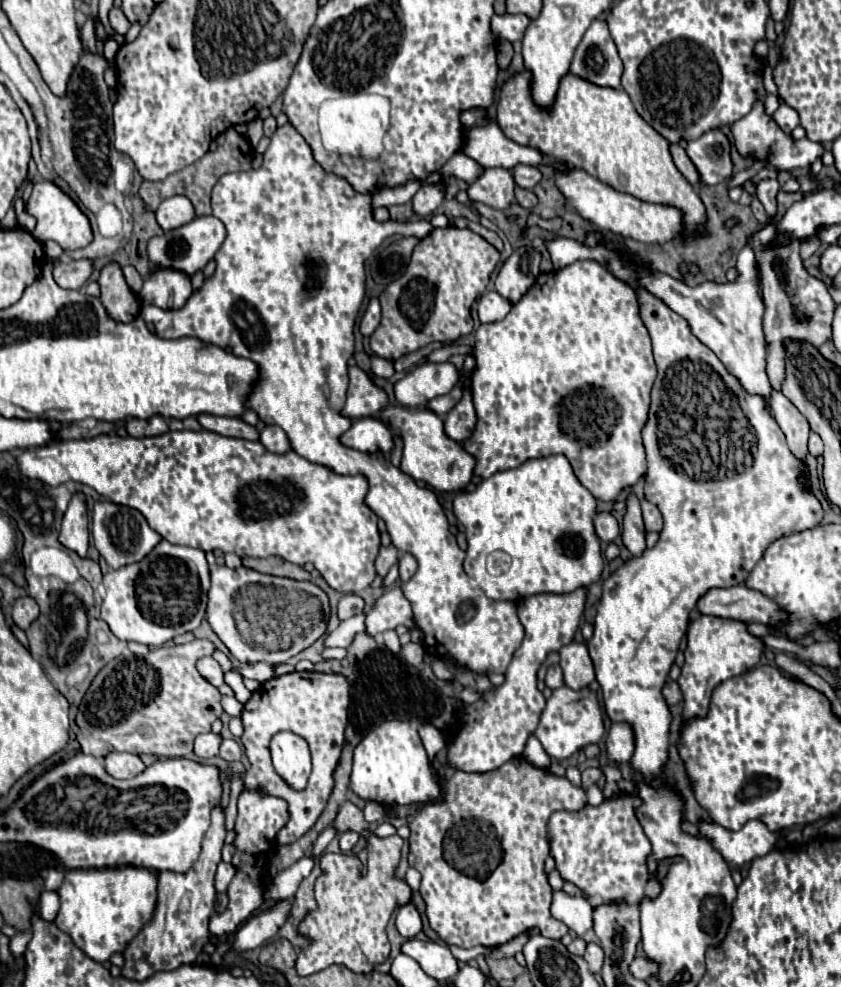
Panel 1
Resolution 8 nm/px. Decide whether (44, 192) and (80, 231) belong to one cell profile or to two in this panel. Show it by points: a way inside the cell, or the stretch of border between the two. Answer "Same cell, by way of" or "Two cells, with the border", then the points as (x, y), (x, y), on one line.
Same cell, by way of (82, 223)

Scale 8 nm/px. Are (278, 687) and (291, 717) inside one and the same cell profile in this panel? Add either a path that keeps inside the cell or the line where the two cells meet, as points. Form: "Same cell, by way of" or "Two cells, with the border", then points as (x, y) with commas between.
Same cell, by way of (279, 702)

